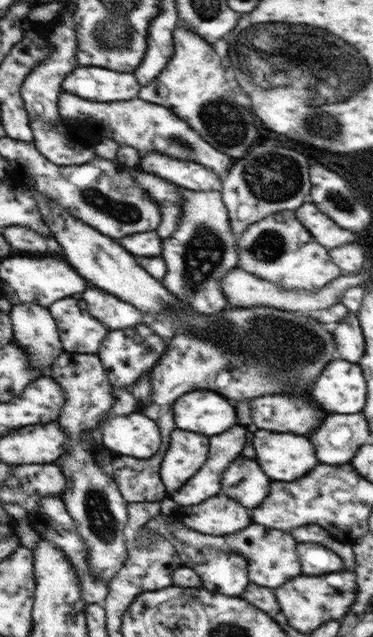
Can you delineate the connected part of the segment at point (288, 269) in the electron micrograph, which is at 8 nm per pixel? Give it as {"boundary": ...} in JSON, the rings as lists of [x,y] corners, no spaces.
{"boundary":[[[280,211],[251,224],[236,242],[237,267],[244,272],[272,281],[288,290],[318,291],[342,276],[331,262],[329,251],[310,235],[296,218],[295,211]]]}

